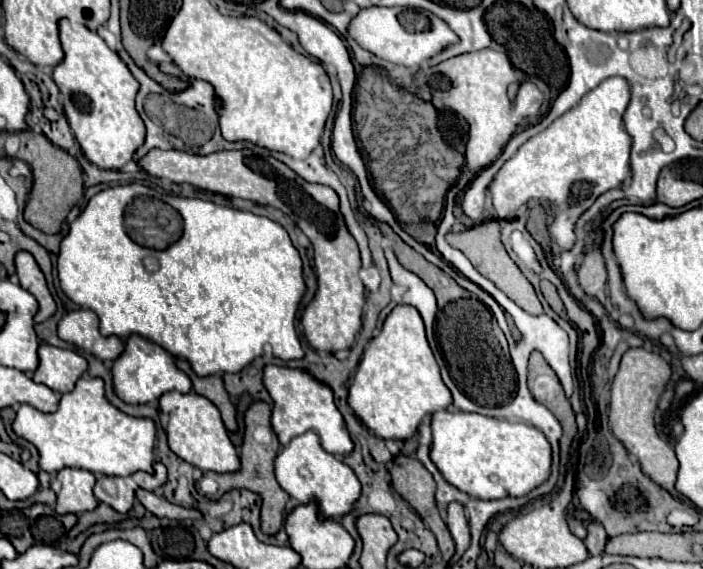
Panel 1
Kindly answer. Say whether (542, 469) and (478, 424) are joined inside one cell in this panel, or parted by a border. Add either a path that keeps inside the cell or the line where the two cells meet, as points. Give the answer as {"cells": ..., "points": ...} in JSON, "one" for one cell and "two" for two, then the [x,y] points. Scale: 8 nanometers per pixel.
{"cells":"one","points":[[527,468],[493,433]]}

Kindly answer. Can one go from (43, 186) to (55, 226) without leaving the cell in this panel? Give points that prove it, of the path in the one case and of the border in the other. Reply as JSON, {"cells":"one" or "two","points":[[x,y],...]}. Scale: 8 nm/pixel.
{"cells":"one","points":[[50,206]]}

